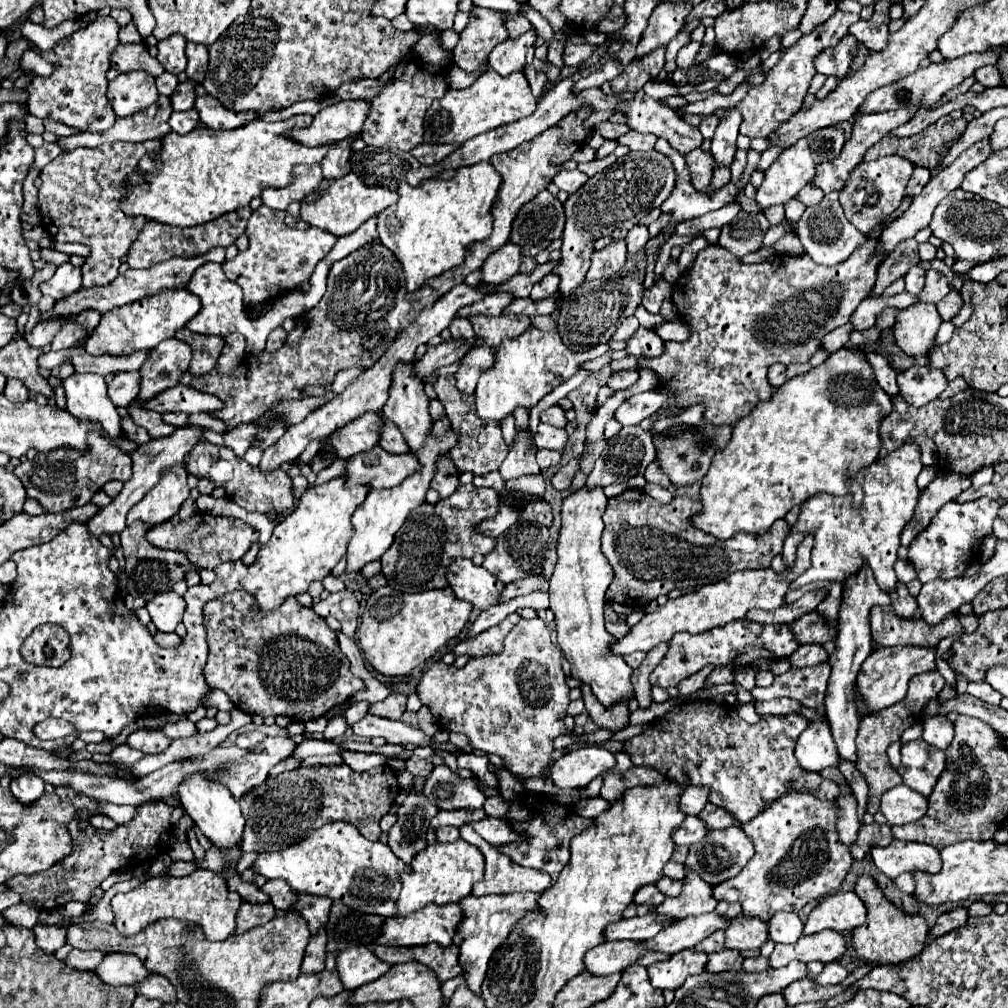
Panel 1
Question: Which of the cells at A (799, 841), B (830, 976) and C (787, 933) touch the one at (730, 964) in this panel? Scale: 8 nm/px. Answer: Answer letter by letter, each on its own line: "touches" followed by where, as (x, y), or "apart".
A: apart
B: apart
C: apart

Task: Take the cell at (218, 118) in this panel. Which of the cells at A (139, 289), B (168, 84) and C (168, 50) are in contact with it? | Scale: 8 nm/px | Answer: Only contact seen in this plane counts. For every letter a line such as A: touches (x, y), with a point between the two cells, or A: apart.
A: apart
B: apart
C: apart

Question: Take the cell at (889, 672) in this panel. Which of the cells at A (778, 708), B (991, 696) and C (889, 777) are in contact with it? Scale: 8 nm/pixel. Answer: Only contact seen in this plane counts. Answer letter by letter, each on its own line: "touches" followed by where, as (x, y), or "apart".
A: apart
B: apart
C: touches (906, 692)

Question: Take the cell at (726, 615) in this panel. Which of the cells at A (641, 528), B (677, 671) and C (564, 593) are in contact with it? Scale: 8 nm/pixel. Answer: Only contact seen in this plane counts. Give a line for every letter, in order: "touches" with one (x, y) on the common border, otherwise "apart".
A: touches (731, 574)
B: touches (706, 630)
C: touches (610, 650)

